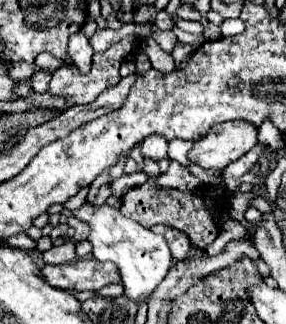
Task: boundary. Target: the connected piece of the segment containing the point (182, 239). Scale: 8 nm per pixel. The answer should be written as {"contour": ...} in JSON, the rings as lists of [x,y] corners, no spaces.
{"contour":[[[161,227],[159,233],[165,237],[165,241],[167,241],[169,249],[171,249],[171,255],[175,259],[187,257],[187,251],[189,251],[189,245],[191,243],[189,243],[189,237],[183,231],[177,231],[173,227]]]}

